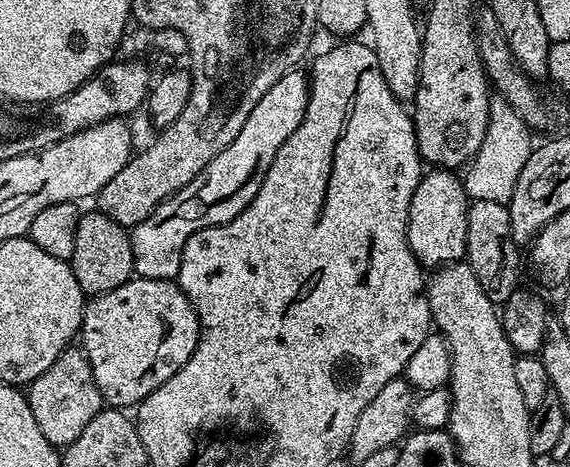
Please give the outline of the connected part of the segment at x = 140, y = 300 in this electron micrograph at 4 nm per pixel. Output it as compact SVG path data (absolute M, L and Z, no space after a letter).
M134 277L119 289L92 296L86 302L79 343L91 365L93 380L102 400L108 406L110 403L113 409L133 409L151 393L155 393L163 381L170 379L187 362L191 353L195 353L200 336L199 317L191 301L174 280Z

